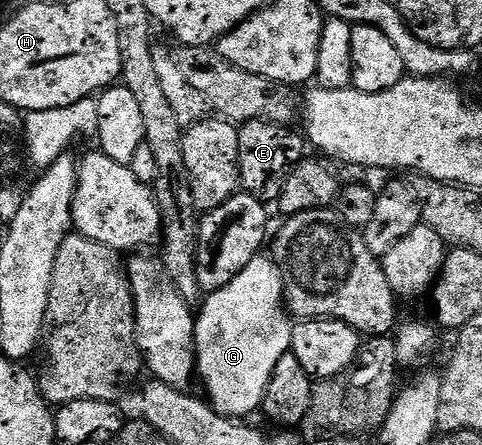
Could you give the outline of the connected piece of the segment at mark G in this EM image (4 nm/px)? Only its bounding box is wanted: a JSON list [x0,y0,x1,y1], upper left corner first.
[197,253,291,417]

